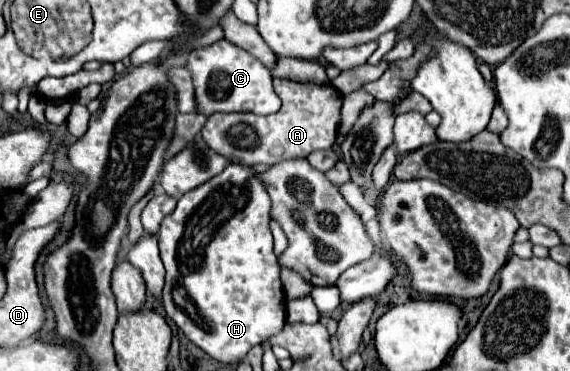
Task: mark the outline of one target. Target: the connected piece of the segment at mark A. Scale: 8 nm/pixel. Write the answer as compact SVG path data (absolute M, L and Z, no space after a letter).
M273 78L274 90L283 100L277 114L255 116L251 112L245 114L213 114L203 126L203 140L207 148L213 152L233 158L239 164L279 164L283 160L307 158L315 150L329 150L337 138L339 114L343 96L329 84L303 84Z

